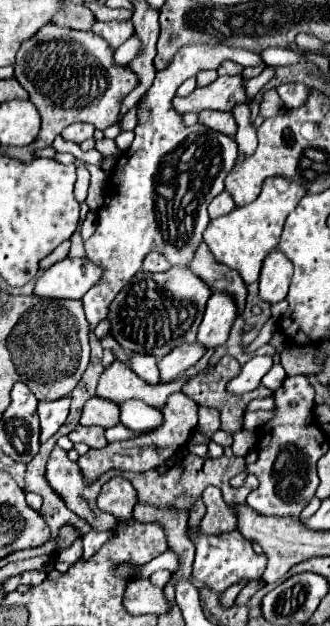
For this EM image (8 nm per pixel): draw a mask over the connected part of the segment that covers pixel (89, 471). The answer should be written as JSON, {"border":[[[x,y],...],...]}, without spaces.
{"border":[[[181,391],[173,393],[167,397],[165,405],[161,407],[163,413],[163,423],[153,429],[151,433],[127,439],[127,441],[115,441],[107,443],[103,449],[89,449],[85,455],[79,457],[77,465],[81,469],[81,477],[85,483],[97,481],[103,473],[117,469],[117,471],[147,471],[147,469],[157,469],[163,465],[169,457],[173,457],[183,445],[187,445],[189,435],[193,433],[197,425],[197,405],[185,397]]]}

